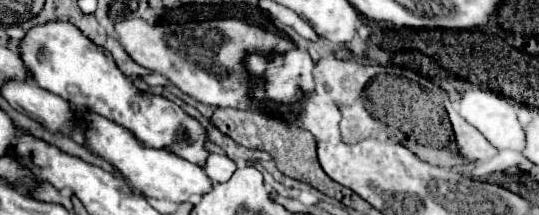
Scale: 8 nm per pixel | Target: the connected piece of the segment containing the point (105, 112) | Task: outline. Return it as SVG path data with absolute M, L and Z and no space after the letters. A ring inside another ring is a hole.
M53 20L31 26L19 40L17 48L29 80L39 84L41 88L65 98L75 106L87 106L97 114L119 122L121 126L129 128L143 142L143 146L169 148L189 162L195 162L199 166L205 164L209 152L205 150L203 126L195 118L187 116L171 100L149 94L141 96L133 82L117 68L113 56L93 44L69 20Z

